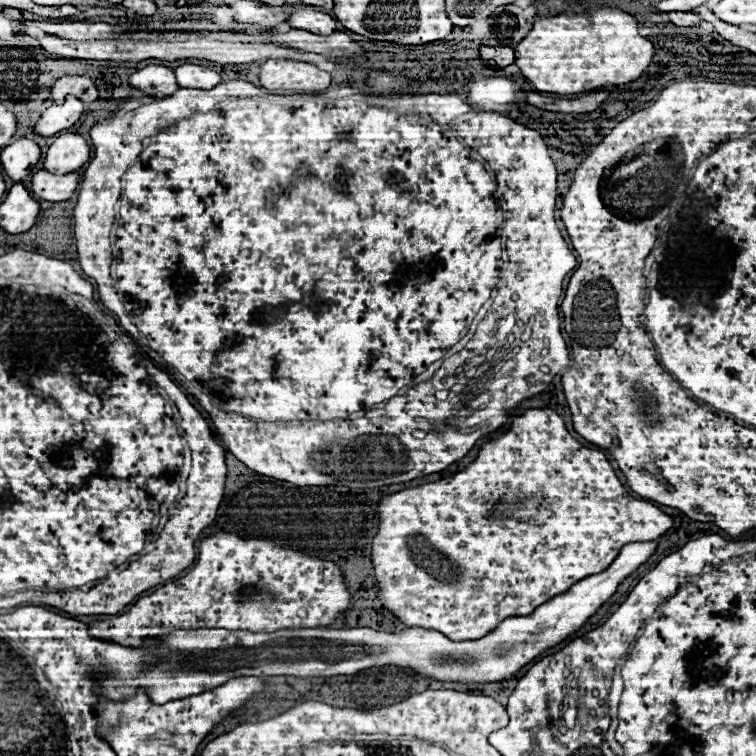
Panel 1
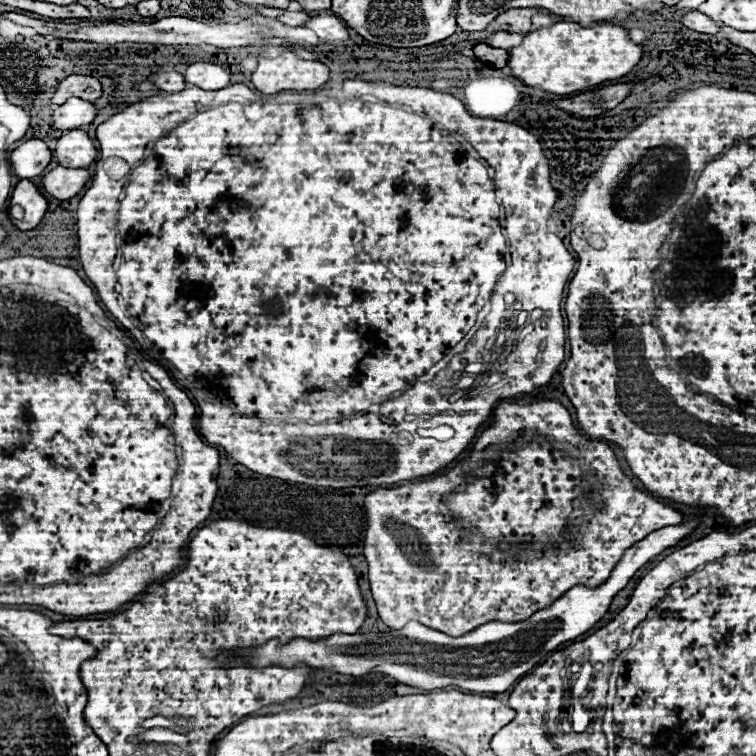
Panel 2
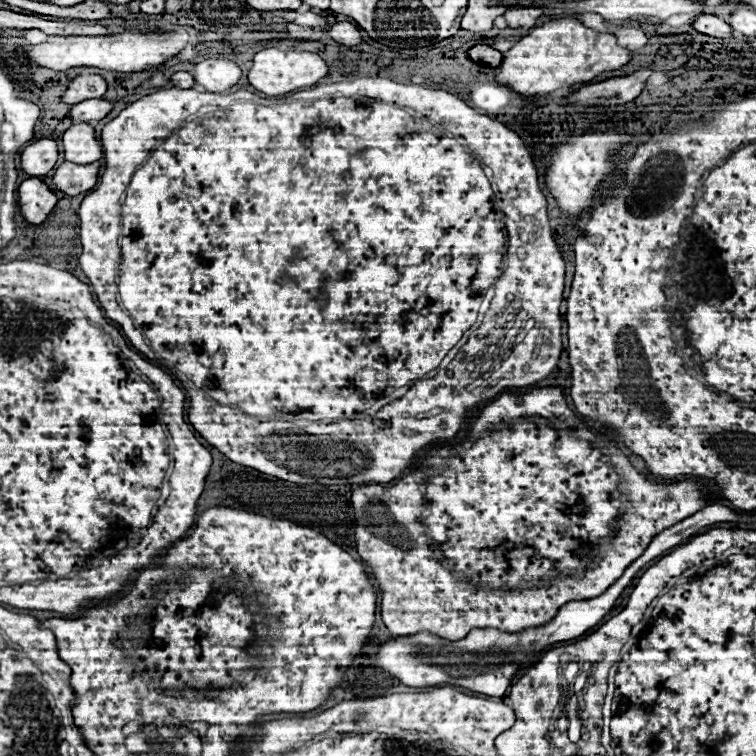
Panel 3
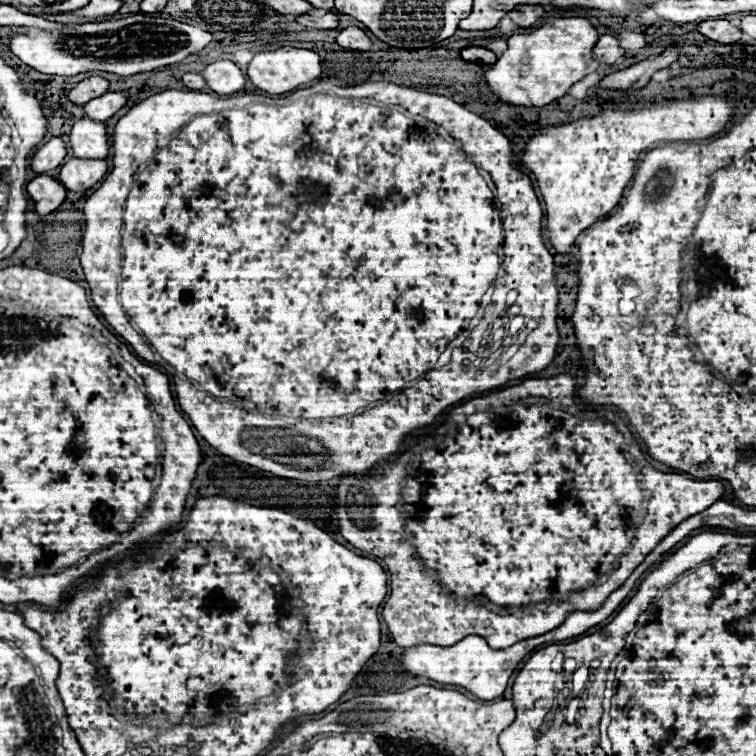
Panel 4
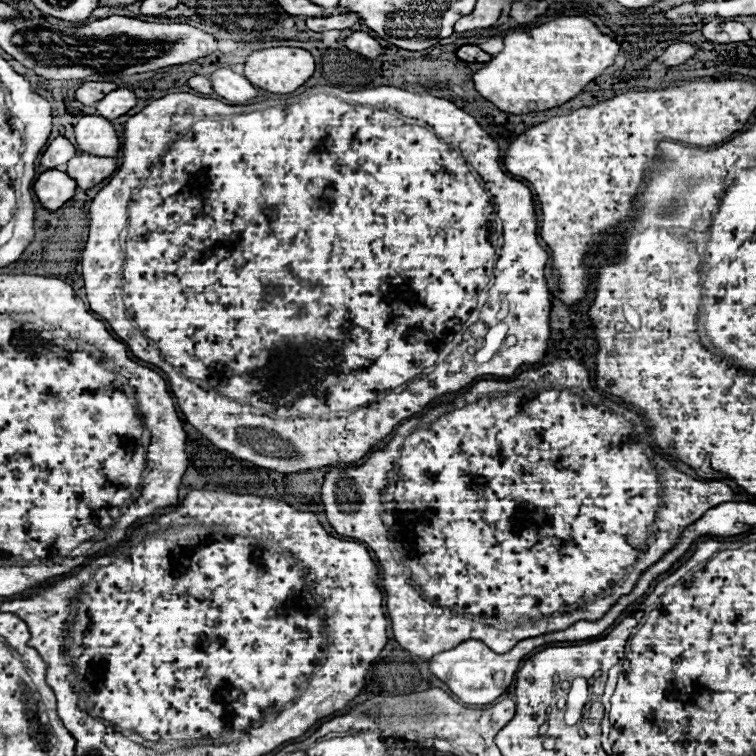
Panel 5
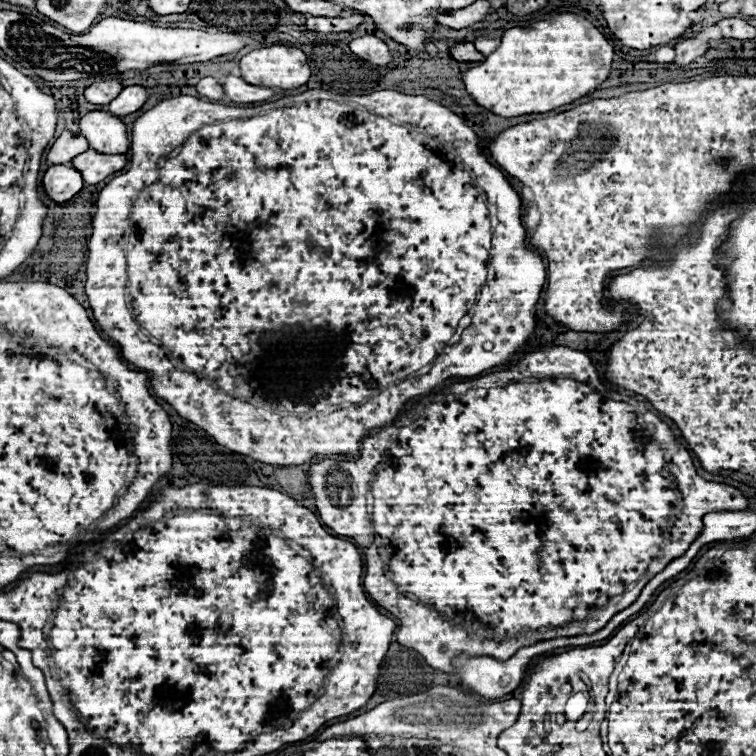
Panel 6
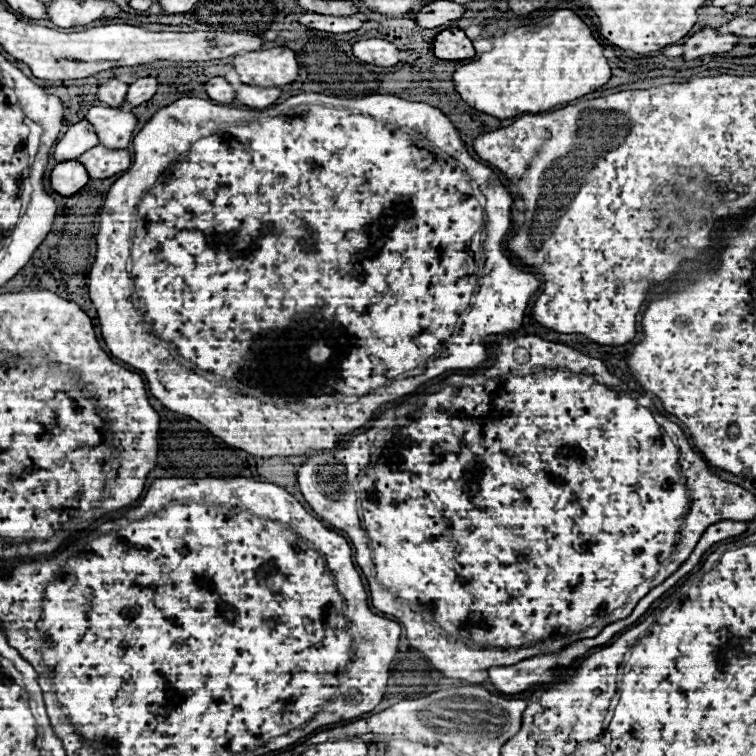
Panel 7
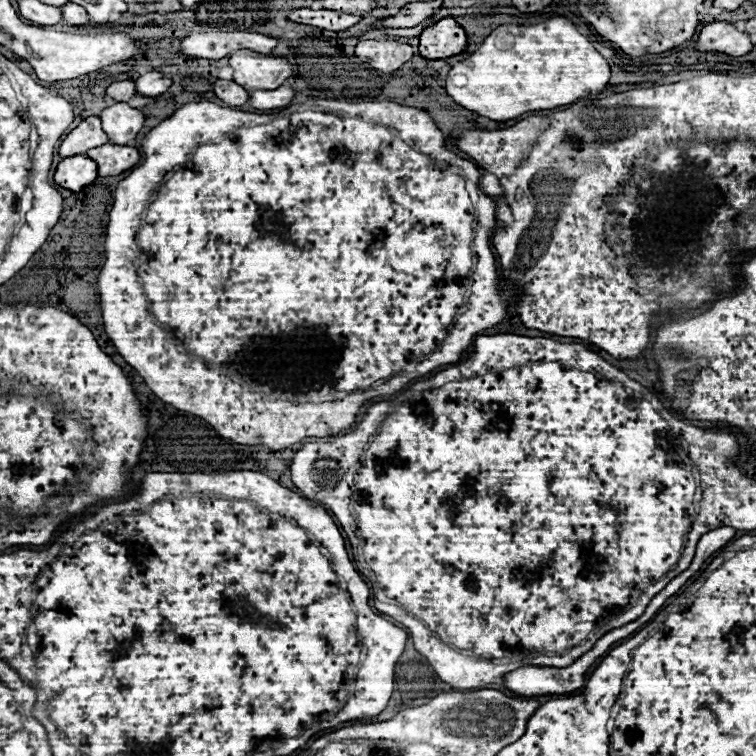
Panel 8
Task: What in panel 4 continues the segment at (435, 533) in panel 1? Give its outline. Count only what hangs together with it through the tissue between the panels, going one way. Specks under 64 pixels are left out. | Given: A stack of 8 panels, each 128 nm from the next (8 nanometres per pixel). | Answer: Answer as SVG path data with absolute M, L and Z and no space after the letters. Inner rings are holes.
M556 376L550 380L528 380L516 388L508 390L508 396L502 400L502 392L492 392L484 398L470 400L460 408L454 408L448 418L434 428L432 434L422 436L414 446L402 452L394 462L382 464L374 476L366 476L368 480L358 480L356 476L344 476L336 488L336 512L340 522L342 536L354 544L358 550L374 554L382 558L386 570L390 572L390 592L382 616L388 624L388 630L394 642L402 648L414 644L438 644L452 646L454 642L466 638L468 634L478 634L488 640L488 644L496 650L512 646L520 640L546 634L566 618L566 612L578 610L594 610L614 588L618 588L630 572L652 552L654 544L666 536L672 528L676 528L682 520L706 510L710 504L719 500L724 486L716 480L688 480L680 474L664 474L654 470L646 462L644 450L636 444L636 440L628 440L614 428L614 424L606 420L584 420L578 418L584 412L576 402L572 402L574 384L568 376Z

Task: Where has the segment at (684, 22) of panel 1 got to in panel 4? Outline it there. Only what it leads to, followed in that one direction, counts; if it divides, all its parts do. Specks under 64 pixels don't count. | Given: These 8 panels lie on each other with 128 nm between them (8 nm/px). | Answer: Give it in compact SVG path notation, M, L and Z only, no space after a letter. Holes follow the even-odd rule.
M704 20L698 24L698 32L716 40L716 42L722 42L722 44L732 44L732 42L738 42L742 38L742 30L732 26L728 20Z

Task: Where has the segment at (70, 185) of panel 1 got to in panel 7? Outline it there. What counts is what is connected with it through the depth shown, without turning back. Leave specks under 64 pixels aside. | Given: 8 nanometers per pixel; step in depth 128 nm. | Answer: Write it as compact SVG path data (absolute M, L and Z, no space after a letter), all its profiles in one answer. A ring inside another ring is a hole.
M94 146L84 152L78 162L86 168L92 180L104 180L118 172L130 168L130 154L128 150L110 150L104 146Z

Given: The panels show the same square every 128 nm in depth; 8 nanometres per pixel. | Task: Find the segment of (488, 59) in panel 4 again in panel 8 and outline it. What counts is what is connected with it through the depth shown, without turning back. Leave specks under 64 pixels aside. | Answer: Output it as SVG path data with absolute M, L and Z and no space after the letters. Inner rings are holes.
M442 18L440 22L428 26L420 36L420 54L430 60L456 56L464 52L466 46L464 28L452 18Z

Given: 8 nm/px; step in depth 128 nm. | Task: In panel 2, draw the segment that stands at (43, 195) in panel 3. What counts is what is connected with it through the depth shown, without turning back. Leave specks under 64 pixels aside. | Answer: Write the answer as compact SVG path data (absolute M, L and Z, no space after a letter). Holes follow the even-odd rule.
M20 180L10 198L10 220L18 230L32 230L40 224L48 210L48 200L30 180Z

